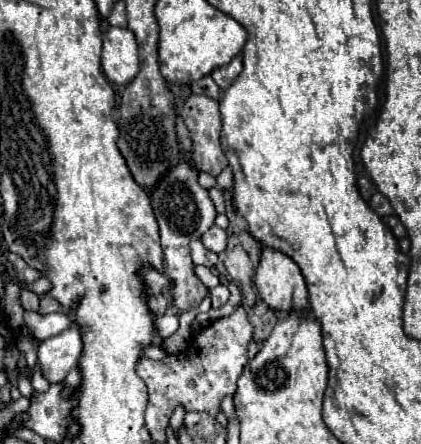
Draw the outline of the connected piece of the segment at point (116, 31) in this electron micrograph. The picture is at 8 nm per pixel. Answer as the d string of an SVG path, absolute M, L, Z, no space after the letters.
M109 27L103 33L101 67L111 83L125 85L139 71L139 47L133 31L123 27Z

